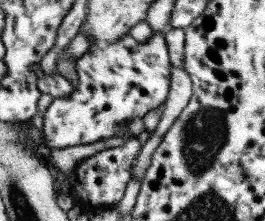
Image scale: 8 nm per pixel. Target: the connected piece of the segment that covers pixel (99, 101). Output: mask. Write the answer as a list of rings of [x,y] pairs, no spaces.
[[[131,36],[110,45],[89,45],[74,62],[78,79],[69,95],[53,98],[44,113],[41,133],[48,149],[91,144],[126,133],[126,124],[161,106],[170,83],[170,62],[162,36],[138,43]]]

